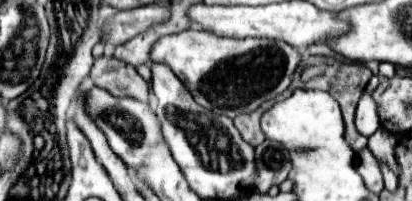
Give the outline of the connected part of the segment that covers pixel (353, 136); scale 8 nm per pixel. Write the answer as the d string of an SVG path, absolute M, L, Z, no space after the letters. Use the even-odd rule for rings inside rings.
M309 56L305 58L305 62L299 66L297 74L295 74L295 80L293 84L289 86L289 92L295 90L295 88L313 88L313 90L323 90L323 92L329 92L341 106L341 112L343 112L343 120L345 120L345 140L349 142L349 146L355 150L355 152L361 152L363 148L367 148L367 138L363 134L357 132L355 128L355 108L357 108L357 100L361 98L361 92L365 90L369 78L371 78L371 70L363 64L353 64L353 62L343 62L343 60L337 60L337 58L327 58L327 56ZM309 66L315 66L317 68L317 74L303 82L301 80L301 72L303 68L309 68Z

